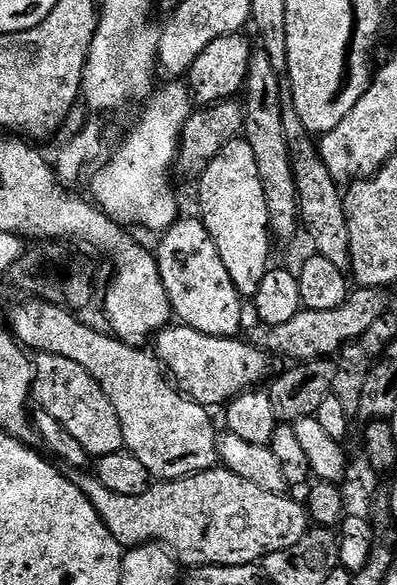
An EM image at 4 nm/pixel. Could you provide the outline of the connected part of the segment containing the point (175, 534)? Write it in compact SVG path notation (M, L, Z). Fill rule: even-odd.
M225 467L207 469L204 473L194 473L191 477L182 477L176 481L160 480L140 497L113 495L98 477L87 471L72 472L70 479L91 500L97 515L124 550L158 543L170 550L183 567L255 565L277 551L293 547L293 543L301 543L309 531L307 507L302 500L294 501L287 493L265 491L257 487L257 483L249 483L249 479L241 479L241 475Z

